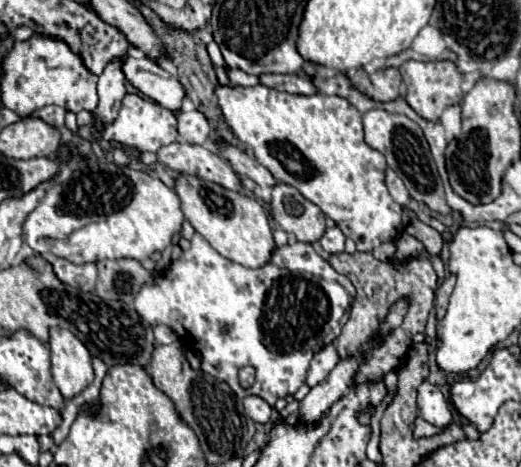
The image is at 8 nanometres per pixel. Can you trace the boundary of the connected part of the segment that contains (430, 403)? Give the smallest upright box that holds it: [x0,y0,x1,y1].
[417,380,453,428]

